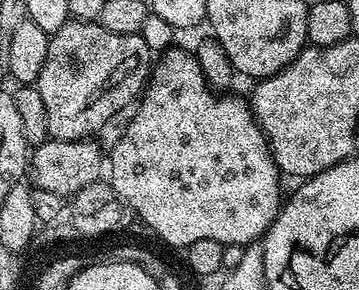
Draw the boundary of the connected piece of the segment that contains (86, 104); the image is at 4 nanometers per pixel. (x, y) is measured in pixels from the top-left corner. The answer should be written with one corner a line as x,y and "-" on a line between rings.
72,19
51,32
46,65
34,84
46,105
49,136
67,140
95,136
113,113
144,91
153,66
154,52
140,35
110,33
99,21

